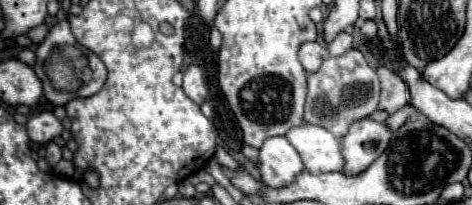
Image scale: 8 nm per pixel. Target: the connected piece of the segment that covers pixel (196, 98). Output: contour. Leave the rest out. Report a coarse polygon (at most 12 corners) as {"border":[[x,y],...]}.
{"border":[[190,65],[184,71],[184,93],[194,103],[209,97],[204,70]]}

